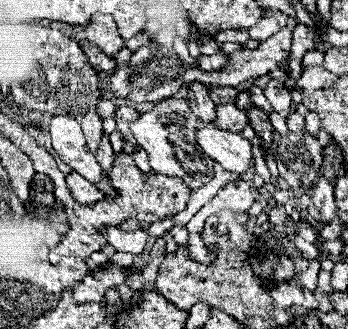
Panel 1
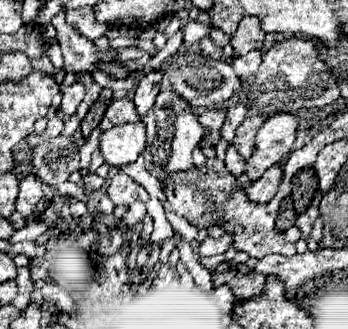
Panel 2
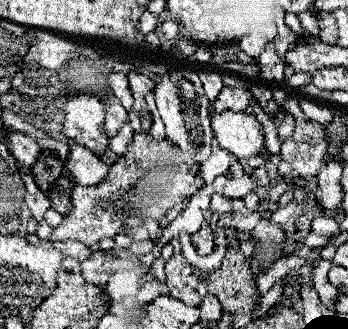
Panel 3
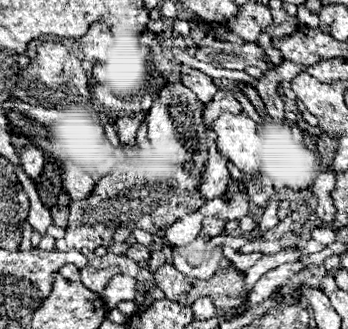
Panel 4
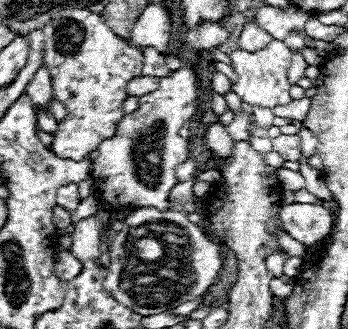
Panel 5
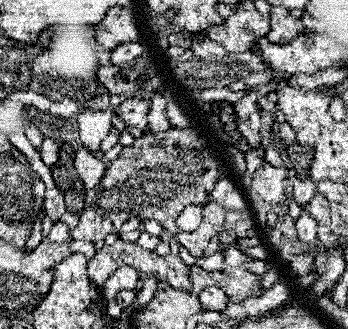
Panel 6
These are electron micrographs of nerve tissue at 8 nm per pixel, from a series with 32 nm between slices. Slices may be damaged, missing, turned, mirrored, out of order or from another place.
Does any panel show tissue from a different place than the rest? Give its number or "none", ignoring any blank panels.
5

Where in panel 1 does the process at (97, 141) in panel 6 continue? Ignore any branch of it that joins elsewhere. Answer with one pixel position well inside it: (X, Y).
(67, 140)

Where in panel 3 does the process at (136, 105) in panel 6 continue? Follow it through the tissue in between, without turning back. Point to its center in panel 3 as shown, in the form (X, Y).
(140, 84)

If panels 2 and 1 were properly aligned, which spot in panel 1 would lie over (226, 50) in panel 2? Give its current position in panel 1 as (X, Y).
(128, 53)

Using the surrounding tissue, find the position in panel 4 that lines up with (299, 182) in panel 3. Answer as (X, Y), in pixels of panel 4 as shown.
(293, 195)

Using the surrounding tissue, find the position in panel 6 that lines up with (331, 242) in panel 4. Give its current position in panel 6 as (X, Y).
(311, 267)

